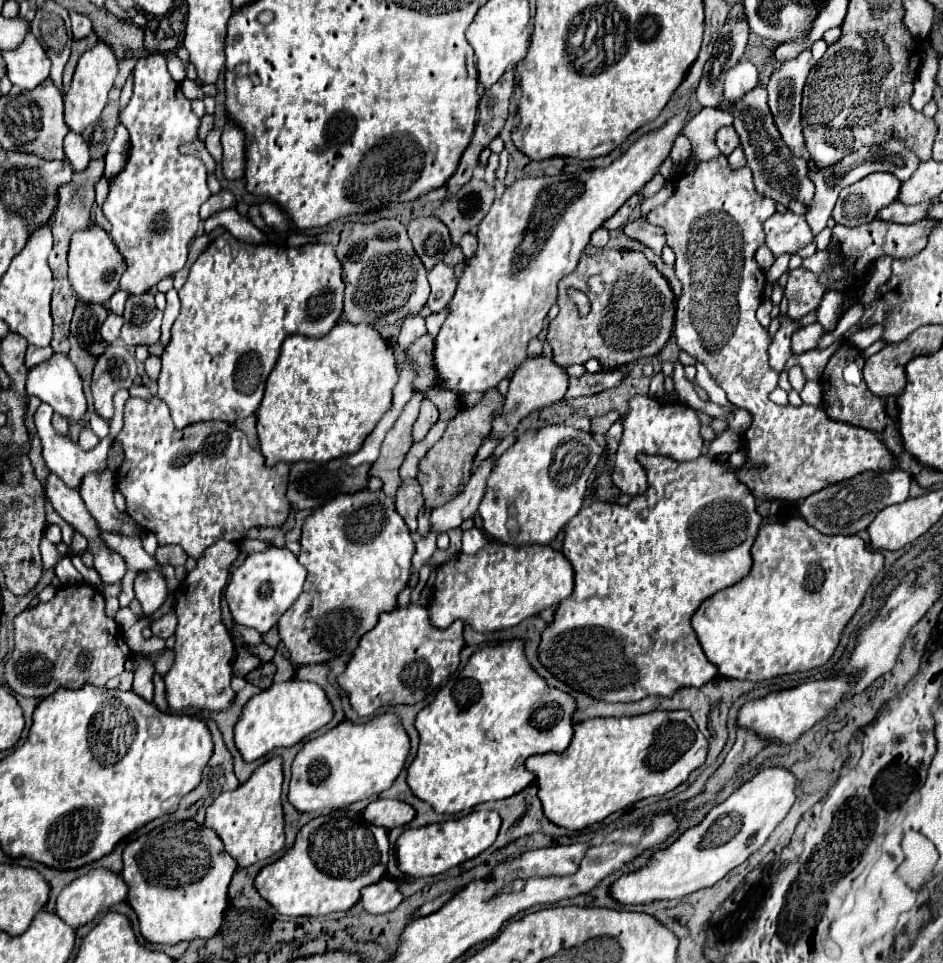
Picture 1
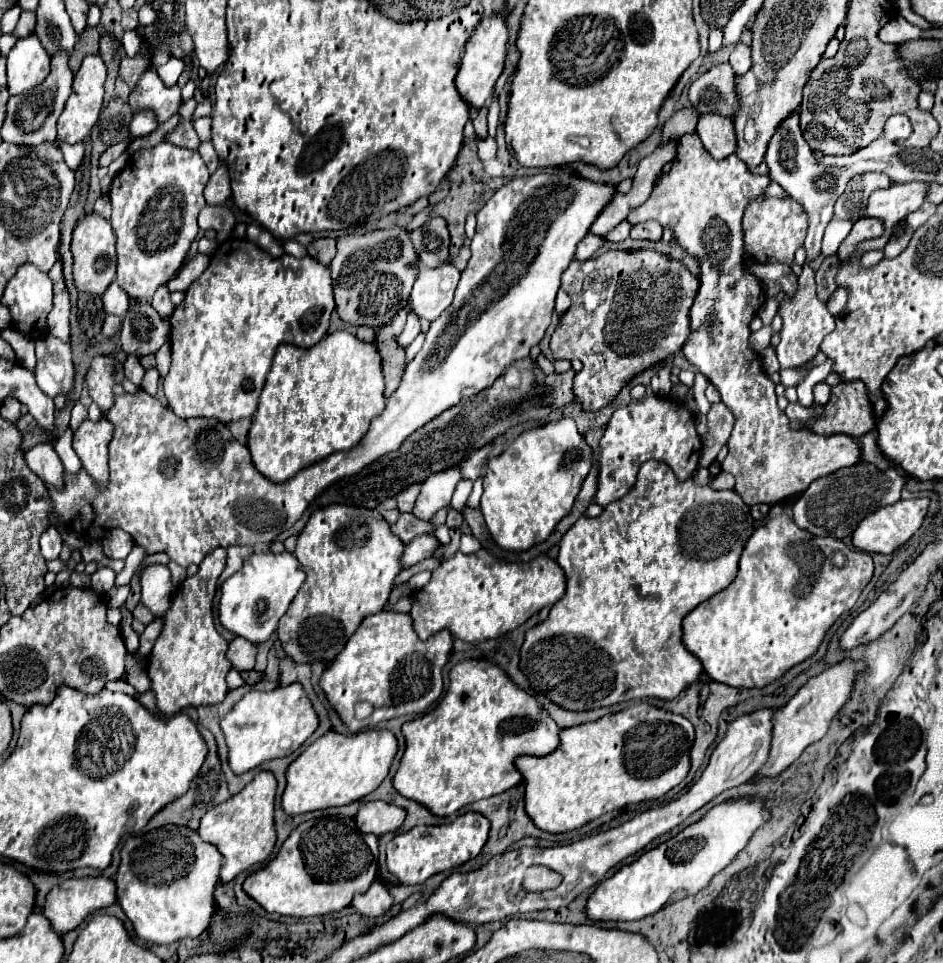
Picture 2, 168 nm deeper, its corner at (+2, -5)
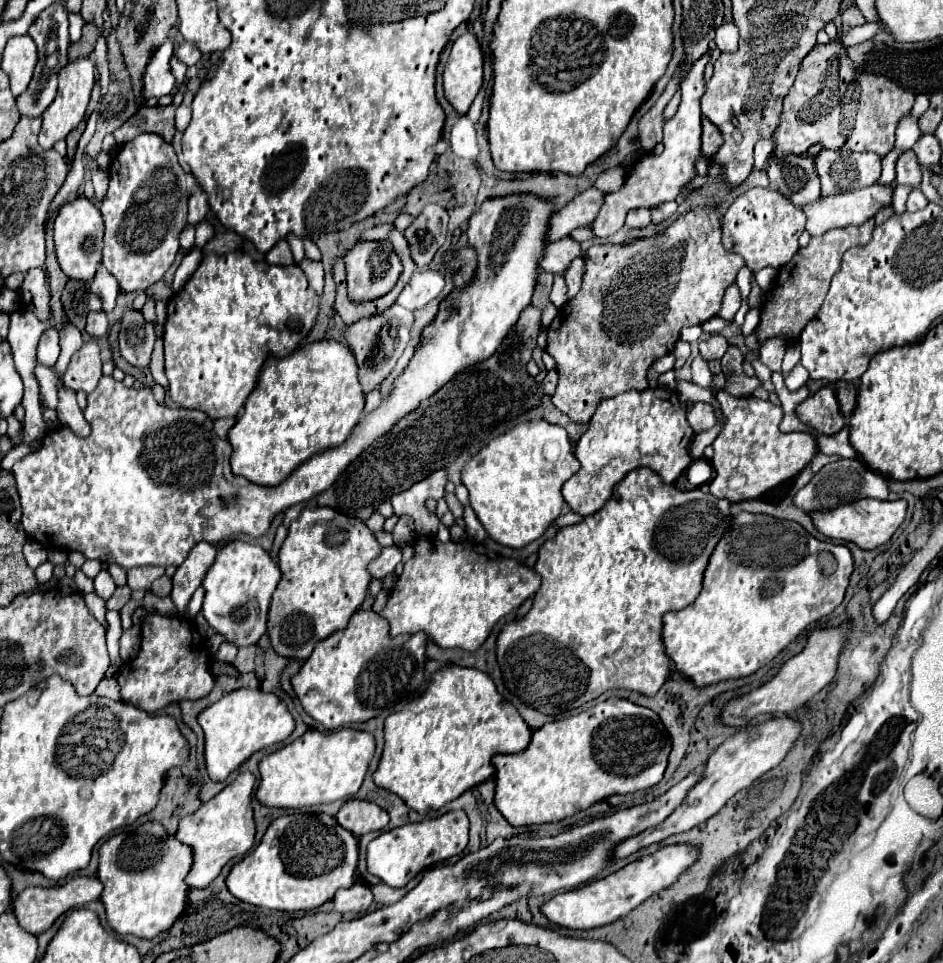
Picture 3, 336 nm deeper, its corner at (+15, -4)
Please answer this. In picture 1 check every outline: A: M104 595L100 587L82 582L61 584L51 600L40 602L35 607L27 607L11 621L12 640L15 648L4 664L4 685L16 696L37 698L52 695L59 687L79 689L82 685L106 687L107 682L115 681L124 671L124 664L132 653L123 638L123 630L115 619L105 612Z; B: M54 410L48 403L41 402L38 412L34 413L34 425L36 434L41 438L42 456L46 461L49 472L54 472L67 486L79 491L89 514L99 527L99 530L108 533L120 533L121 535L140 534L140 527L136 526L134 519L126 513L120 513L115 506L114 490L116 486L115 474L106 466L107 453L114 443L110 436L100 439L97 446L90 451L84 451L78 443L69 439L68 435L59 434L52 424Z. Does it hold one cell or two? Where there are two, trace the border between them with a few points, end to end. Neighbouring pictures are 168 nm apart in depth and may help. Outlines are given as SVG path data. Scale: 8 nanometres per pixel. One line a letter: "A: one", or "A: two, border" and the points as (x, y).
A: one
B: two, border (105, 466), (98, 470), (88, 471), (79, 481), (78, 489)

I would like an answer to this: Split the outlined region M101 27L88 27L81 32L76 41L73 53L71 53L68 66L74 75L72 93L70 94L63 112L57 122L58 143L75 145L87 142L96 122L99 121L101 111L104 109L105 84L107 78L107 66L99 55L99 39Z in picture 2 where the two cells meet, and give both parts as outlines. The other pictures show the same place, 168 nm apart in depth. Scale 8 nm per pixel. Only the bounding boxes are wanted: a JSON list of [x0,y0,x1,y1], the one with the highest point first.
[[68,26,100,75],[57,55,107,145]]

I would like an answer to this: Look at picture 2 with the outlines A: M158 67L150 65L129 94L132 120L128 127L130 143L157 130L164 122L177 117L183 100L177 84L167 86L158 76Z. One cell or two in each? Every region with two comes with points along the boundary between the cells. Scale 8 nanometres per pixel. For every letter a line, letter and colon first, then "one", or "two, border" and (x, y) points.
A: two, border (132, 115), (139, 110), (149, 110), (159, 125)

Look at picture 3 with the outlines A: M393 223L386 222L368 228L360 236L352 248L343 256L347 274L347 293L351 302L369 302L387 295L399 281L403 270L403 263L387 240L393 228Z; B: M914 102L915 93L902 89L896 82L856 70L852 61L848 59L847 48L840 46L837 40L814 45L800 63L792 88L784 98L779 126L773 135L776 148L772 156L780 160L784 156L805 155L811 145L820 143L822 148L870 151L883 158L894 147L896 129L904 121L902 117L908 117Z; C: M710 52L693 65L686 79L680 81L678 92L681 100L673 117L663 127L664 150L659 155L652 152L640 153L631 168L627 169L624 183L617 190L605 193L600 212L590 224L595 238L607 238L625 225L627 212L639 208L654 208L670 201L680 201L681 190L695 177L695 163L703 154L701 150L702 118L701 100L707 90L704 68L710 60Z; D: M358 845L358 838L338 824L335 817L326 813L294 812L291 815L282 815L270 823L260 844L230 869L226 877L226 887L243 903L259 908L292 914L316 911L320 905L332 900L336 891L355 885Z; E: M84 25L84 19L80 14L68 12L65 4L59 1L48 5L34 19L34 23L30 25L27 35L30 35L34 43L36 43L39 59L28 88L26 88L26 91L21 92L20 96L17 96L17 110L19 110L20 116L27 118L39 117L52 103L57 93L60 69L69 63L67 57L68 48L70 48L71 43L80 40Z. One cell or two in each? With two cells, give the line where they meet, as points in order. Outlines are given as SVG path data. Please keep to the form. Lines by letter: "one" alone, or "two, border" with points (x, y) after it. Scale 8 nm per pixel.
A: two, border (386, 240), (368, 239), (357, 242)
B: one
C: one
D: one
E: two, border (69, 12), (68, 38), (71, 42)

